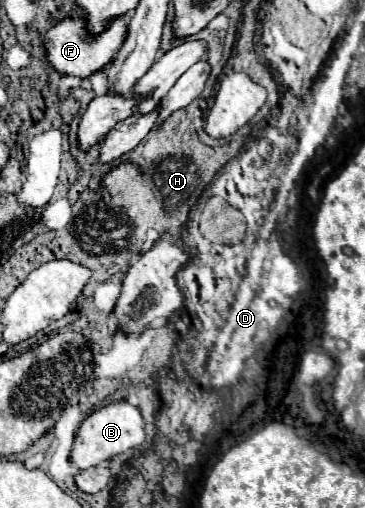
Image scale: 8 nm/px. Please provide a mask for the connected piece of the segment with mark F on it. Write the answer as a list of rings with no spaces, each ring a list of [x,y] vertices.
[[[81,17],[77,19],[65,19],[51,27],[43,37],[43,47],[47,51],[47,61],[57,69],[61,75],[73,75],[73,77],[89,77],[97,71],[101,71],[115,55],[115,51],[123,45],[127,33],[125,19],[119,17],[111,21],[109,29],[97,37],[89,37],[85,31],[85,21]]]

